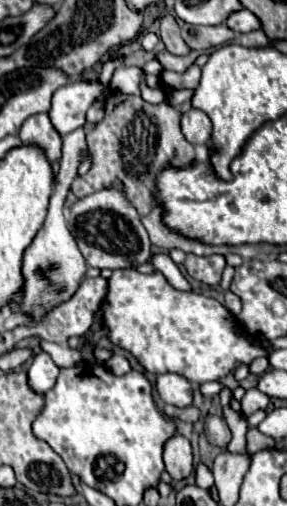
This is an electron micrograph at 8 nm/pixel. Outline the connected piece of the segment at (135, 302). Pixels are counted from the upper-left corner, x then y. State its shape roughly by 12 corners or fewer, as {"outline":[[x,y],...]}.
{"outline":[[113,271],[109,339],[149,373],[219,381],[271,353],[225,305]]}

